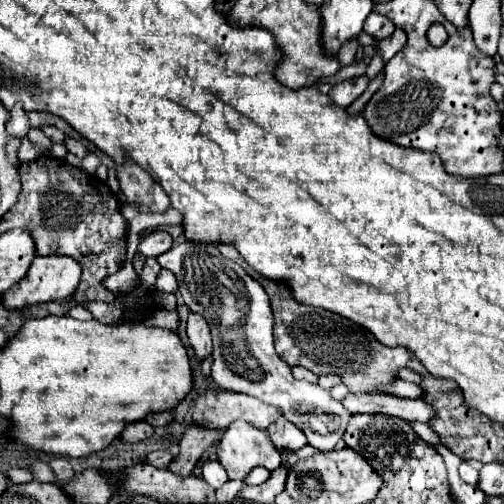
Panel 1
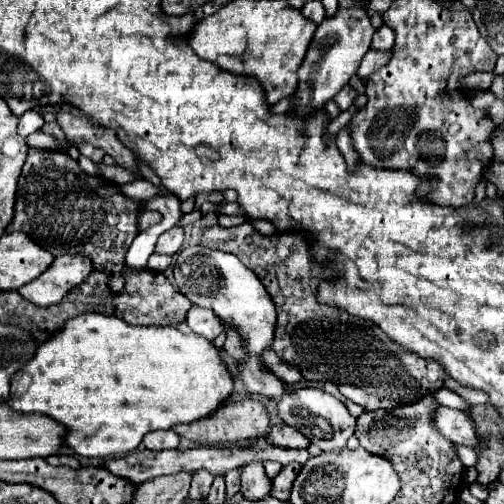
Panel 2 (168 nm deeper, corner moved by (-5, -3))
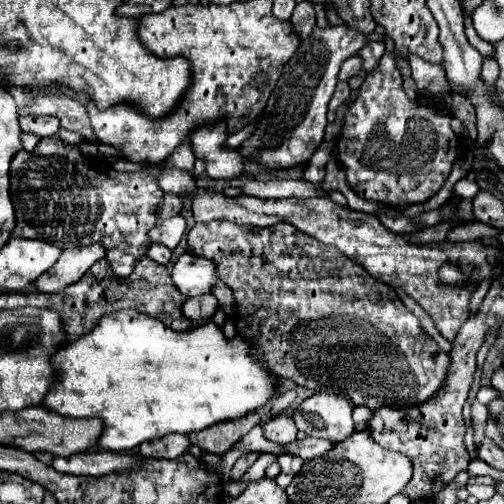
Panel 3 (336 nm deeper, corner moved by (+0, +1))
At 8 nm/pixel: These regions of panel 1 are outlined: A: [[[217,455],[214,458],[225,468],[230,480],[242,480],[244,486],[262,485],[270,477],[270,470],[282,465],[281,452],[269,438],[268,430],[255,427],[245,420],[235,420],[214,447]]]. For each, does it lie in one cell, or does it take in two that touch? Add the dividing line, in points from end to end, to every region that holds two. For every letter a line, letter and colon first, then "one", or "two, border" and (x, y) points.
A: two, border (269, 470), (262, 465), (257, 465), (244, 477), (243, 481)

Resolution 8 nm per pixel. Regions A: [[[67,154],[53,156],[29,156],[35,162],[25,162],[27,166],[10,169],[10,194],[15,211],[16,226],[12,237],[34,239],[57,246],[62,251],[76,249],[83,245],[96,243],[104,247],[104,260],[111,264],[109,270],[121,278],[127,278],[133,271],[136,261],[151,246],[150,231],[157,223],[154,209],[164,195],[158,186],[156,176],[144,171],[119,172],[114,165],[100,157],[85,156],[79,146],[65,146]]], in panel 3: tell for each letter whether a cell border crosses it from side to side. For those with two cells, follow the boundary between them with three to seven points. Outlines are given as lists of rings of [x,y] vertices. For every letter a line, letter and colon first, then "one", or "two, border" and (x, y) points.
A: one

